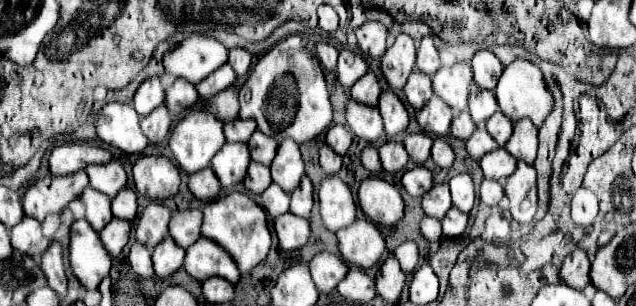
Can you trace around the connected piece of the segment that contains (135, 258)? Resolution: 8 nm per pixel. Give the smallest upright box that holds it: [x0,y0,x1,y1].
[129,243,153,277]

